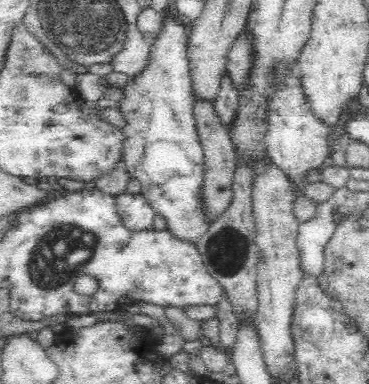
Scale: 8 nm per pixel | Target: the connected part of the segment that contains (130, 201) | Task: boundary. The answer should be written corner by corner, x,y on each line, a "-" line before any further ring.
125,192
115,197
115,200
121,224
127,230
140,233
143,230
154,229
153,220
155,220
156,210
143,195

